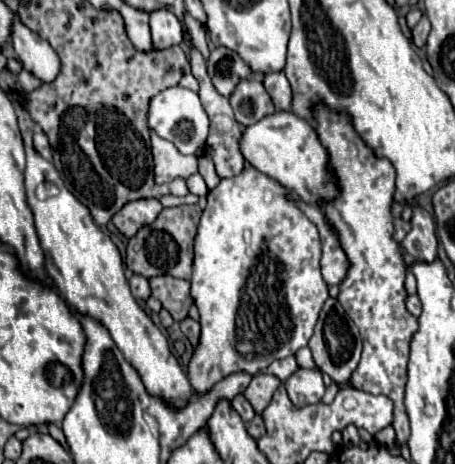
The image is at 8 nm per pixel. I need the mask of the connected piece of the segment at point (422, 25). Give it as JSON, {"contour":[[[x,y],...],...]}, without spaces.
{"contour":[[[422,16],[422,18],[420,18],[420,22],[414,26],[412,34],[414,34],[412,42],[414,42],[418,48],[422,48],[422,46],[426,44],[428,34],[430,34],[430,22],[428,22],[428,18],[426,18],[426,16]]]}

